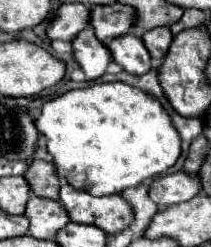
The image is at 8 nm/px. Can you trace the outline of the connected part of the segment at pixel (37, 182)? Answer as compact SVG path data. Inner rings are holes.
M32 161L28 173L24 175L32 187L32 193L38 197L54 199L58 201L58 189L60 189L60 179L56 175L56 169L48 161Z

